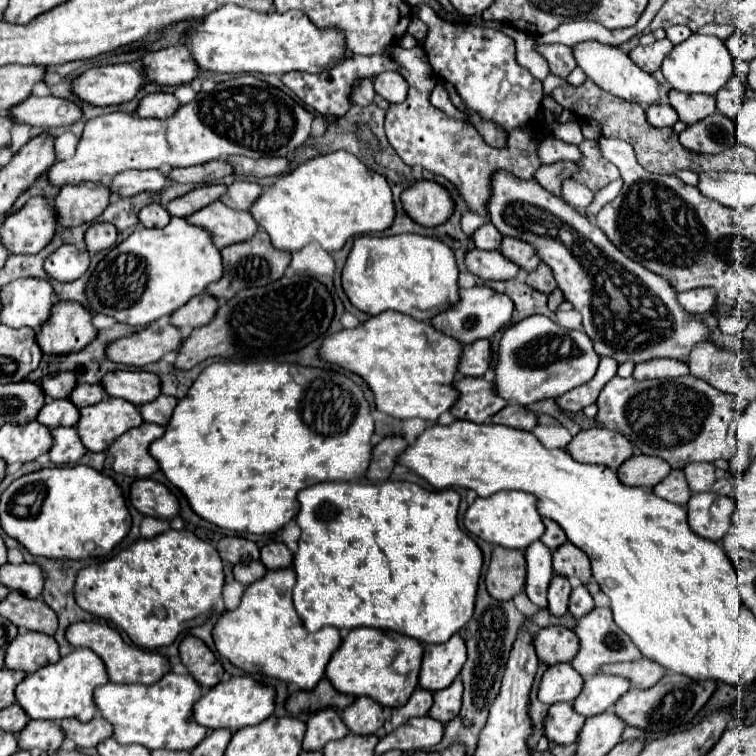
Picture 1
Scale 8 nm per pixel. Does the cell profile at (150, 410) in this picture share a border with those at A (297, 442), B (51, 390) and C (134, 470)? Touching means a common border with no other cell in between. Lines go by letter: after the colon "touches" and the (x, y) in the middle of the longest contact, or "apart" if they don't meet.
A: touches (172, 414)
B: apart
C: touches (155, 423)

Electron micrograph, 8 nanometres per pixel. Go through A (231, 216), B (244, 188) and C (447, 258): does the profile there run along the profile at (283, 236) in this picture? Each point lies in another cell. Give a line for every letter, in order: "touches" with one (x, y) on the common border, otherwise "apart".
A: touches (254, 218)
B: touches (256, 200)
C: touches (365, 233)

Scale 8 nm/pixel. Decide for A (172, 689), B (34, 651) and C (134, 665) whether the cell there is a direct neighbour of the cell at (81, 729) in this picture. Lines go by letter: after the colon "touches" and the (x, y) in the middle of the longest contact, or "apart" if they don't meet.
A: touches (109, 722)
B: apart
C: apart

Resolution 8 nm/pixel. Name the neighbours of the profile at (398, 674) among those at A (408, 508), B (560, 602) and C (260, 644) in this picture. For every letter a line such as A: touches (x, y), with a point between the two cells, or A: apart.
A: touches (391, 630)
B: apart
C: touches (331, 657)

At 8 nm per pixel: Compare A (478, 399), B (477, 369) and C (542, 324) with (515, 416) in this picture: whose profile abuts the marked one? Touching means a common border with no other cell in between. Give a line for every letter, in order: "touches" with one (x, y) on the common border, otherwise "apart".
A: touches (499, 410)
B: apart
C: touches (517, 403)

